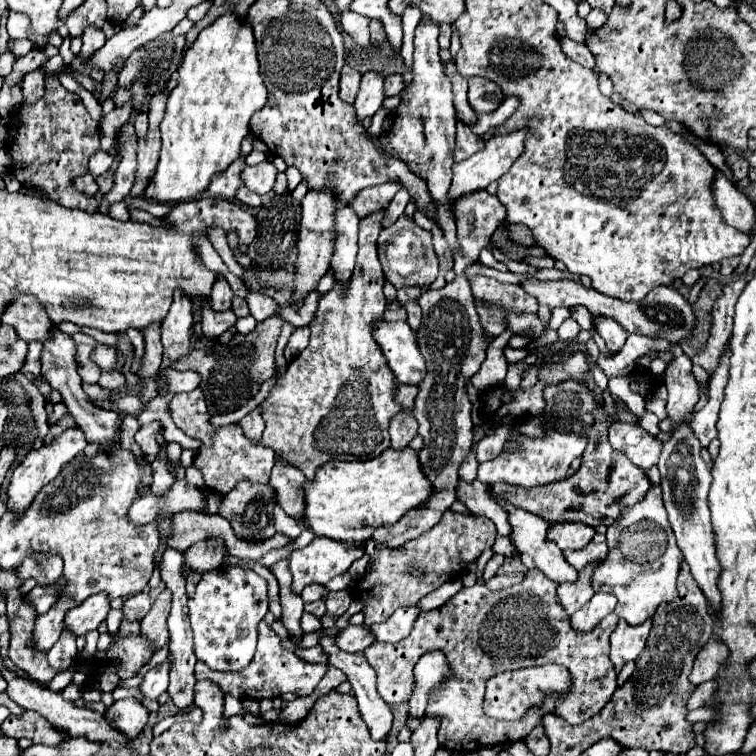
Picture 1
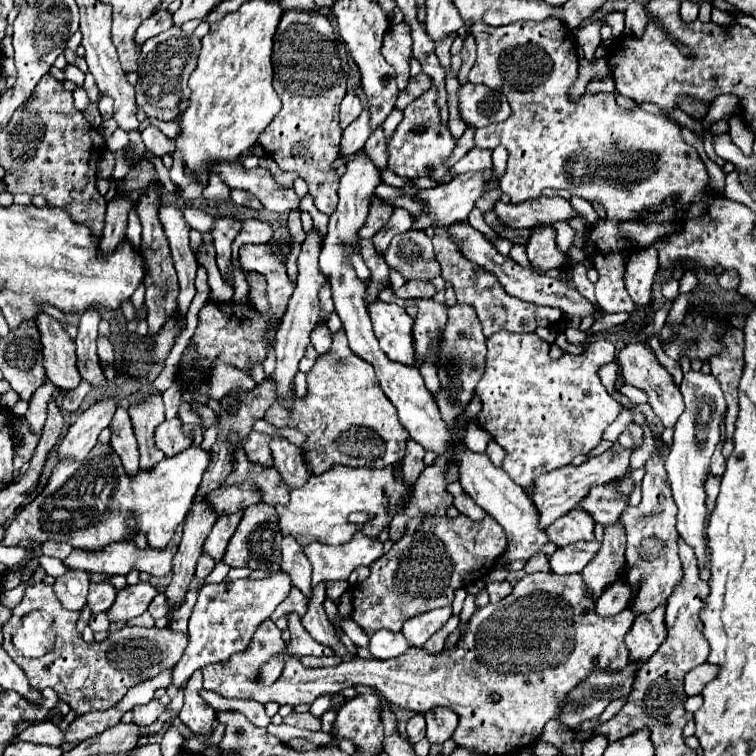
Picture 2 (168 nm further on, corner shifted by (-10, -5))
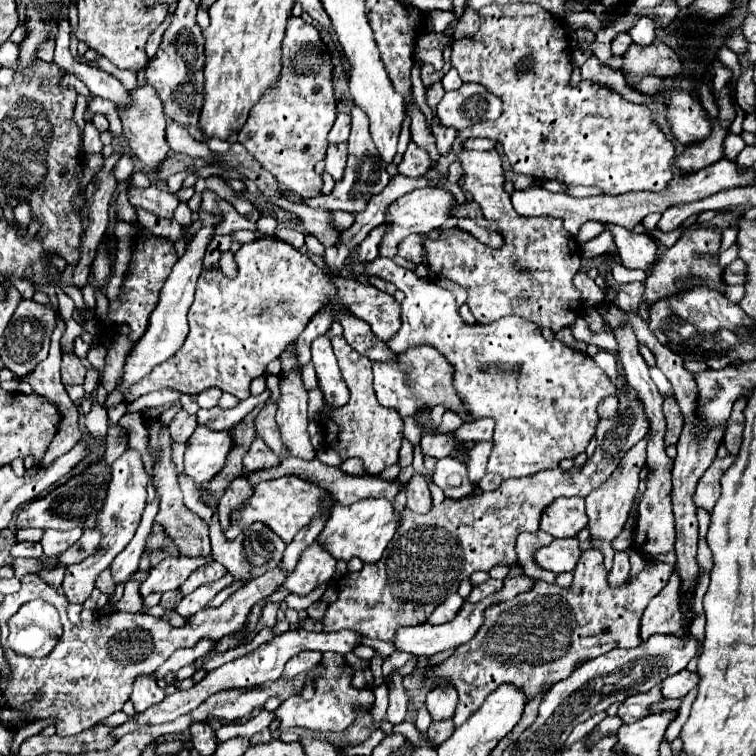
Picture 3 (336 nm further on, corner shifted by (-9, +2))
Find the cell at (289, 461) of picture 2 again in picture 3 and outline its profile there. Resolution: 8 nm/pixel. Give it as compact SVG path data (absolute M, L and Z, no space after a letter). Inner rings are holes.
M270 402L270 404L266 404L258 412L258 416L254 420L254 428L256 428L256 436L262 438L280 458L284 458L286 456L286 450L284 450L284 446L280 442L280 432L278 432L278 426L276 426L274 416L276 416L276 404Z

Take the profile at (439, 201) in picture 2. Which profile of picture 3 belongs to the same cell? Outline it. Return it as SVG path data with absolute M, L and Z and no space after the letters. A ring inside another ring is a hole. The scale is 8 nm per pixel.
M428 186L428 188L422 188L422 190L412 190L410 194L398 198L398 200L396 200L394 204L390 204L388 210L386 210L386 222L384 222L384 224L388 226L388 232L386 232L386 236L382 236L382 240L380 240L380 244L378 244L380 256L384 256L384 258L394 258L398 244L400 244L406 236L410 236L410 234L420 234L420 236L424 236L424 234L428 234L430 230L440 228L440 226L446 222L446 218L450 218L450 210L452 210L454 204L456 204L456 198L454 198L450 192L442 190L440 186Z

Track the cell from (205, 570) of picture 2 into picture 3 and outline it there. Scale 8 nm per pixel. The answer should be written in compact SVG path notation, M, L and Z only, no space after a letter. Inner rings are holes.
M146 422L146 428L150 432L150 450L152 450L152 456L156 460L152 484L160 492L160 512L156 516L156 522L162 524L162 528L166 528L166 536L170 536L170 540L174 542L174 546L178 548L180 554L184 554L184 556L208 556L210 554L208 524L200 516L190 512L182 502L182 490L178 486L176 468L174 468L172 454L170 454L170 434L166 428L160 426L160 422Z

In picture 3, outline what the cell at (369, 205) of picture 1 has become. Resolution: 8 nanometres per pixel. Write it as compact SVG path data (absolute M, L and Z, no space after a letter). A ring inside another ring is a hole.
M330 212L330 216L334 216L334 224L338 224L338 228L342 228L342 232L348 230L354 222L354 214L350 214L350 212Z

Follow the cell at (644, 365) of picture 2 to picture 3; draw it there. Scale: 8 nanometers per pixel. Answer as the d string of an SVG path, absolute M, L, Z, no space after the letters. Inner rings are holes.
M674 398L664 400L664 416L666 416L666 434L664 434L664 444L674 446L680 438L682 426L684 426L684 416L676 404Z

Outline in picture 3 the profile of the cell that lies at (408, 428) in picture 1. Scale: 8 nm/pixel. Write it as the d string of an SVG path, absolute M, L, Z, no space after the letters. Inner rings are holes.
M414 476L408 486L406 486L406 498L412 512L416 514L426 514L432 508L432 498L430 498L430 490L428 484L422 476Z

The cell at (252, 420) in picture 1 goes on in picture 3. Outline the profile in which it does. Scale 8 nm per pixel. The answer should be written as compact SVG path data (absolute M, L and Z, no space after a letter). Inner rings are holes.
M256 438L250 446L250 450L244 456L244 468L248 472L258 472L266 468L274 468L280 464L280 458L264 444L262 438Z

